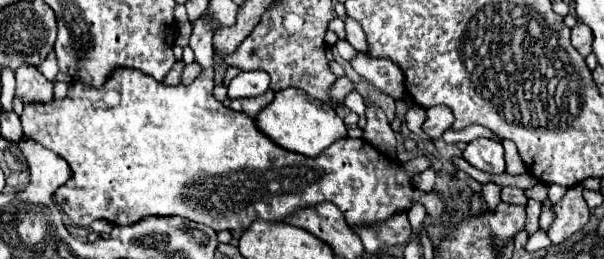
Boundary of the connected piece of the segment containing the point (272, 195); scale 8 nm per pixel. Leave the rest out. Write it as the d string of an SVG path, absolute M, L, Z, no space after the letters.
M203 16L193 22L189 46L195 52L195 62L203 66L203 74L189 86L165 86L143 72L119 68L119 72L115 72L107 82L107 88L95 90L71 84L65 100L53 100L51 104L25 104L21 114L23 134L65 158L73 170L73 178L55 192L55 202L73 224L89 226L93 220L105 218L111 224L131 226L147 216L183 216L207 224L215 232L233 232L249 228L257 218L263 222L285 222L299 210L321 202L333 202L343 212L349 226L385 222L395 214L407 212L415 202L423 204L427 214L435 220L441 220L447 214L439 192L423 192L413 184L415 174L431 168L427 156L397 162L383 156L377 148L371 148L371 144L353 138L333 142L317 158L301 156L265 136L253 116L219 102L213 96L213 30L215 24L205 22Z

